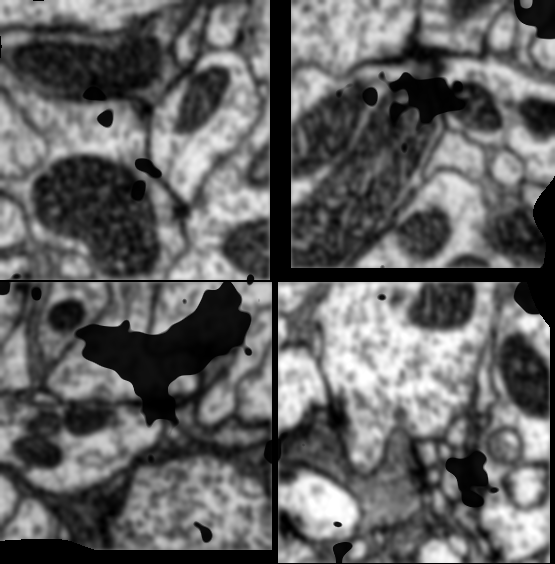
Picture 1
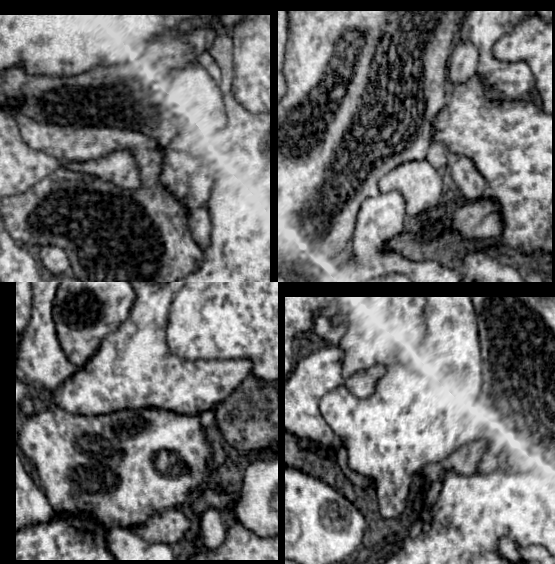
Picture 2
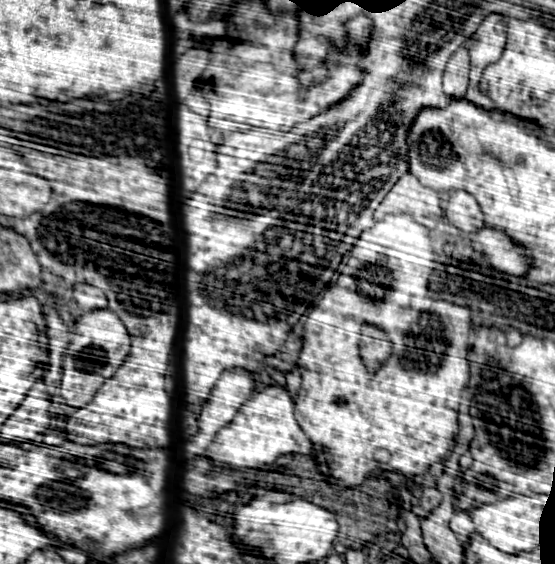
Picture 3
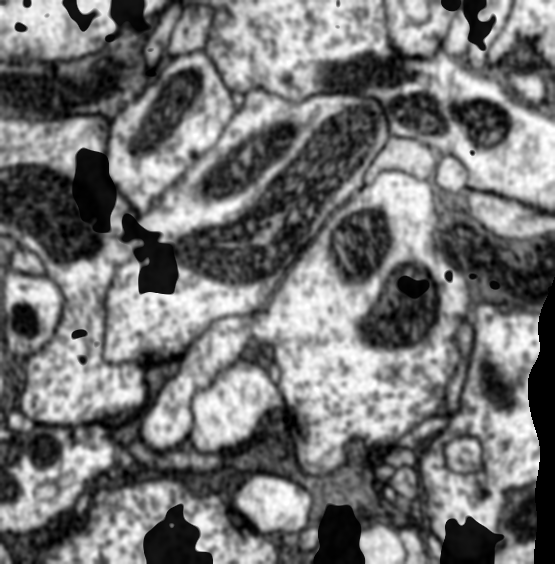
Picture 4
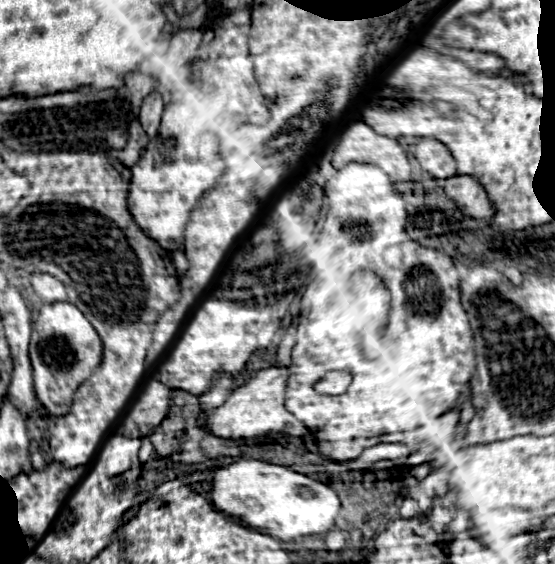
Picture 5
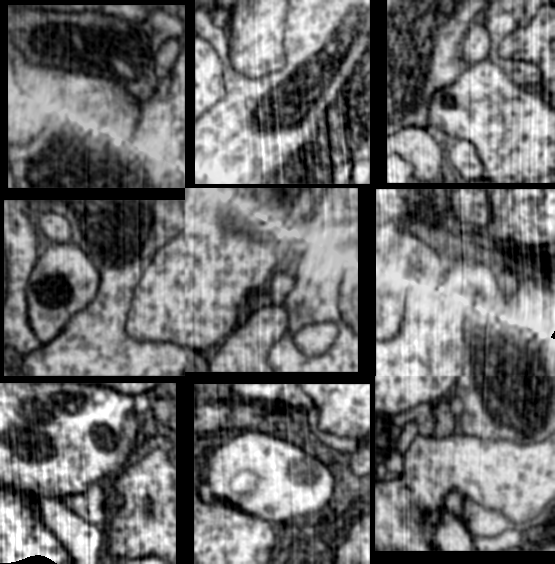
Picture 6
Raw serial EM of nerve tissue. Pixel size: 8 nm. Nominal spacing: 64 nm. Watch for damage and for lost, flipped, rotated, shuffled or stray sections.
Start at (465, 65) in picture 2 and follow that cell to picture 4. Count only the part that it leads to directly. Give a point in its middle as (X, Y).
(456, 43)

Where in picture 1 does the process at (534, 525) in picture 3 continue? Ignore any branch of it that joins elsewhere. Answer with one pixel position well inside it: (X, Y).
(527, 486)

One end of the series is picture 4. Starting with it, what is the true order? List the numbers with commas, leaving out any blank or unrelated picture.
4, 1, 3, 5, 6, 2

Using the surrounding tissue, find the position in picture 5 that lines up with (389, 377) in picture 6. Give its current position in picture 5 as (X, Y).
(400, 413)

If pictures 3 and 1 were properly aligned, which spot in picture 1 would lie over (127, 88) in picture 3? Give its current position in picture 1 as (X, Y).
(127, 22)

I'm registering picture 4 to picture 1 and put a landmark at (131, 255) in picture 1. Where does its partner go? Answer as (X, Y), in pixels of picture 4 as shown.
(81, 251)

